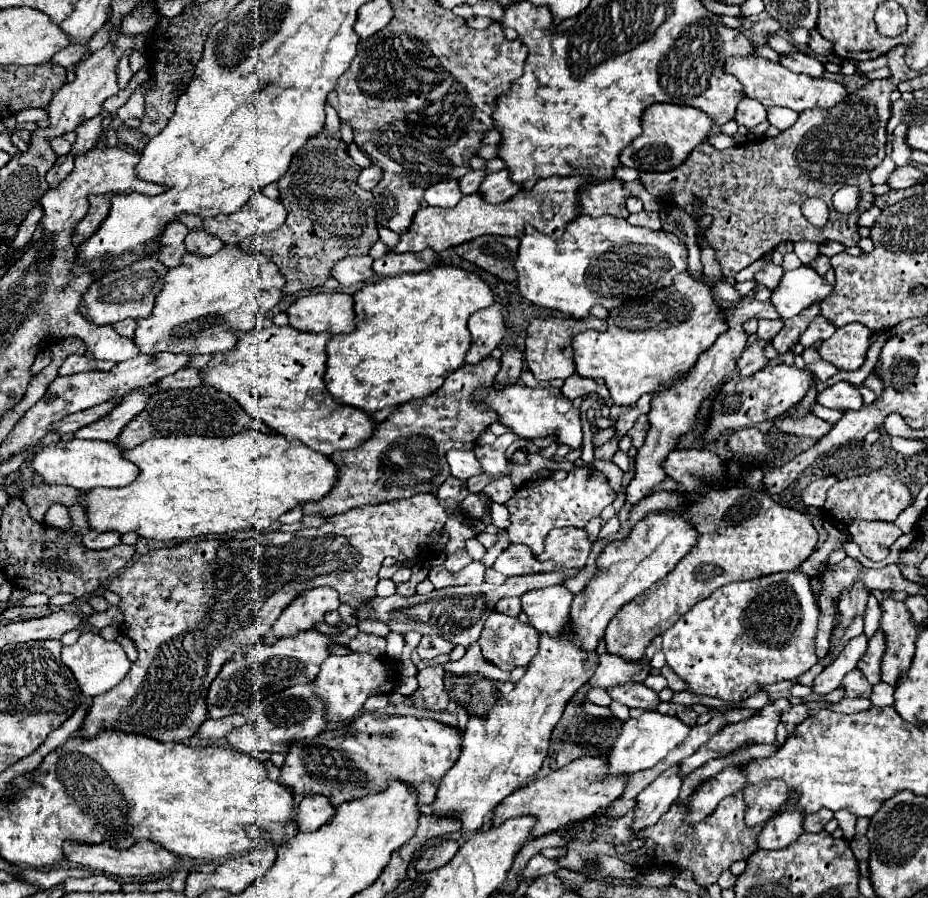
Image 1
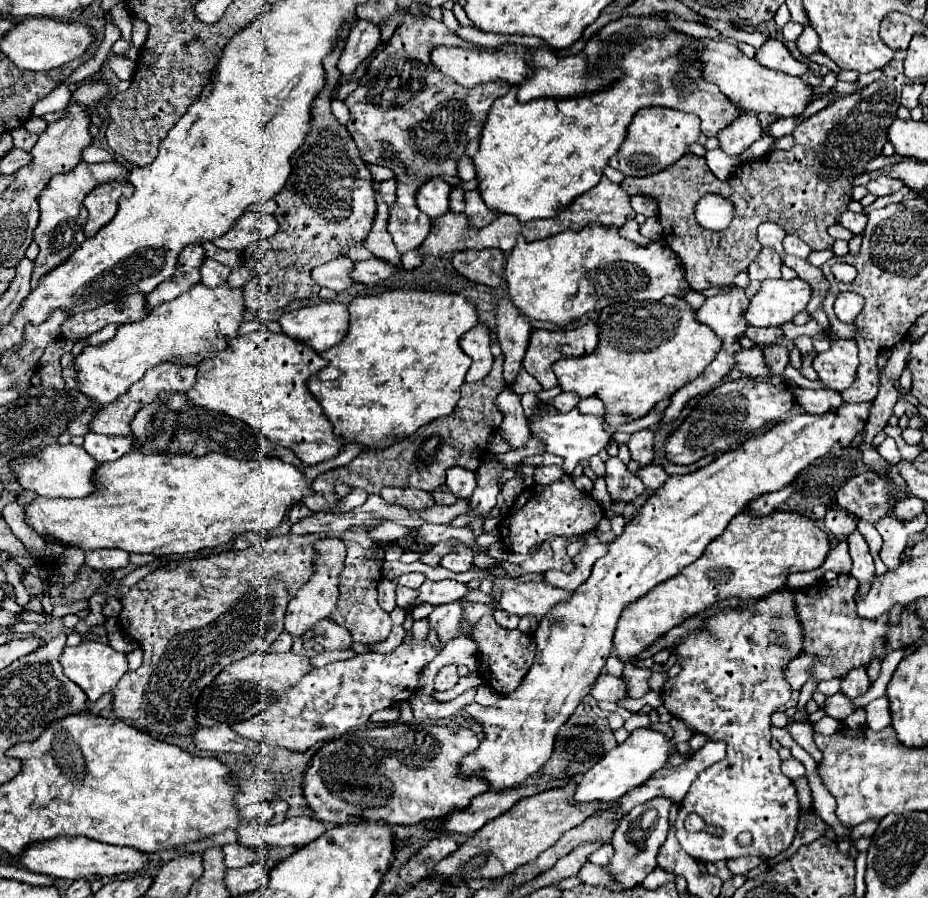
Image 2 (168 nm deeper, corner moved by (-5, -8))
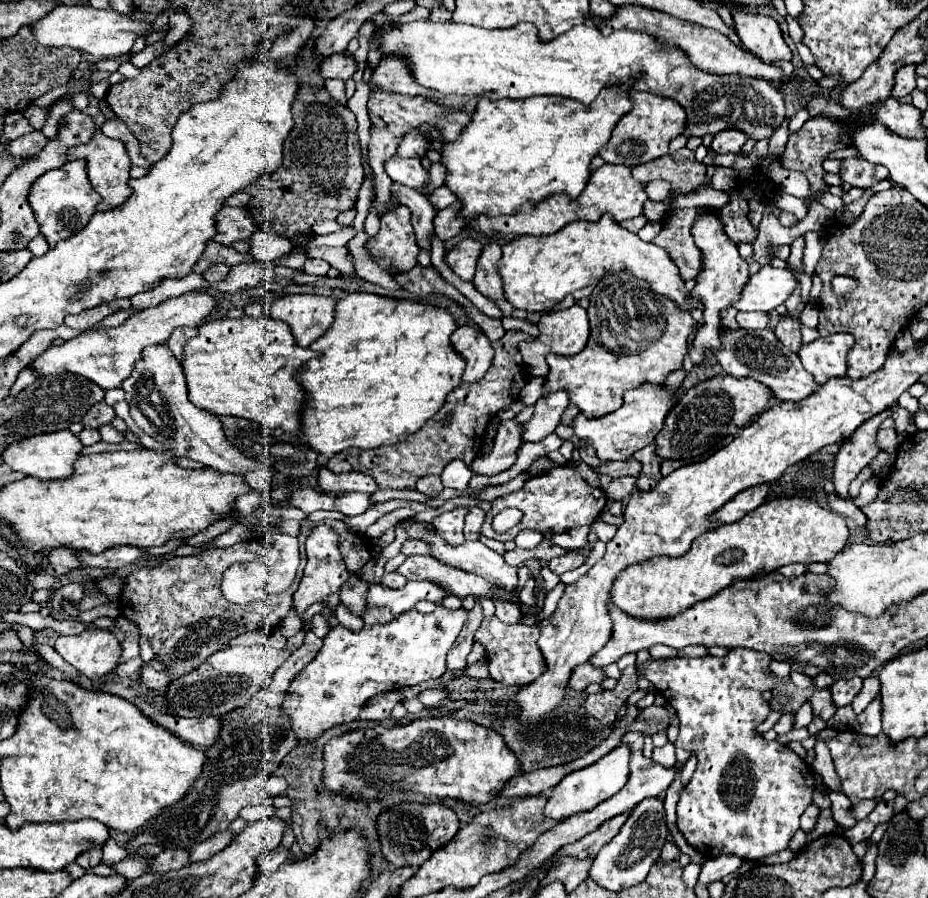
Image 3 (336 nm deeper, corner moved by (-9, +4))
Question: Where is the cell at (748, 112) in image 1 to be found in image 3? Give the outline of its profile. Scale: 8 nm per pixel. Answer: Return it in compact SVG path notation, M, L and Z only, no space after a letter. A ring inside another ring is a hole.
M723 130L721 134L713 136L711 142L711 150L717 154L737 154L741 150L741 146L747 142L747 136L739 130Z

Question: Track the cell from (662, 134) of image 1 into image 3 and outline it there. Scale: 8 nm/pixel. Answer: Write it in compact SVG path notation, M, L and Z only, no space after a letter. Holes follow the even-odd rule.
M631 90L629 96L633 98L631 112L627 112L617 122L611 140L597 154L609 164L625 164L633 168L641 162L657 160L669 152L669 142L685 130L685 110L669 98L655 96L649 92Z

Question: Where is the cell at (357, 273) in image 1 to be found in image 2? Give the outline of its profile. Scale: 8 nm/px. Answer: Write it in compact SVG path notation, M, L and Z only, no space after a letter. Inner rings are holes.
M335 258L319 268L315 268L311 274L313 274L313 280L319 284L319 286L325 286L325 288L331 288L335 292L343 292L347 288L351 288L355 282L351 278L353 274L353 260L351 258Z

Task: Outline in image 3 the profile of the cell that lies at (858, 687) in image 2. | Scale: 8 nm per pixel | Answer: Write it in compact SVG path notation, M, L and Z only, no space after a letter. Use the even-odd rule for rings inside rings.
M857 676L857 678L851 678L851 680L837 680L837 682L831 686L833 704L835 704L837 708L843 708L843 706L851 704L851 700L859 694L861 684L863 684L863 680L861 680L859 676Z

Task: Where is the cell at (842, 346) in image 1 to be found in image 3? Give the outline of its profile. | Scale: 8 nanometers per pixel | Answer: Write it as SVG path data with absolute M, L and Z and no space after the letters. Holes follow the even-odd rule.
M833 334L827 338L817 338L811 344L803 344L797 352L803 368L813 374L817 384L829 378L841 378L847 374L847 352L853 346L851 334Z

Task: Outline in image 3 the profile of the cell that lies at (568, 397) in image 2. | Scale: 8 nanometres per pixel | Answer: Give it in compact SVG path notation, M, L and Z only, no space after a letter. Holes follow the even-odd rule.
M559 390L545 398L539 398L531 420L523 424L521 440L523 442L539 442L545 436L549 436L551 432L555 432L555 428L561 422L561 414L565 412L567 406L569 406L569 398L567 398L565 390Z

